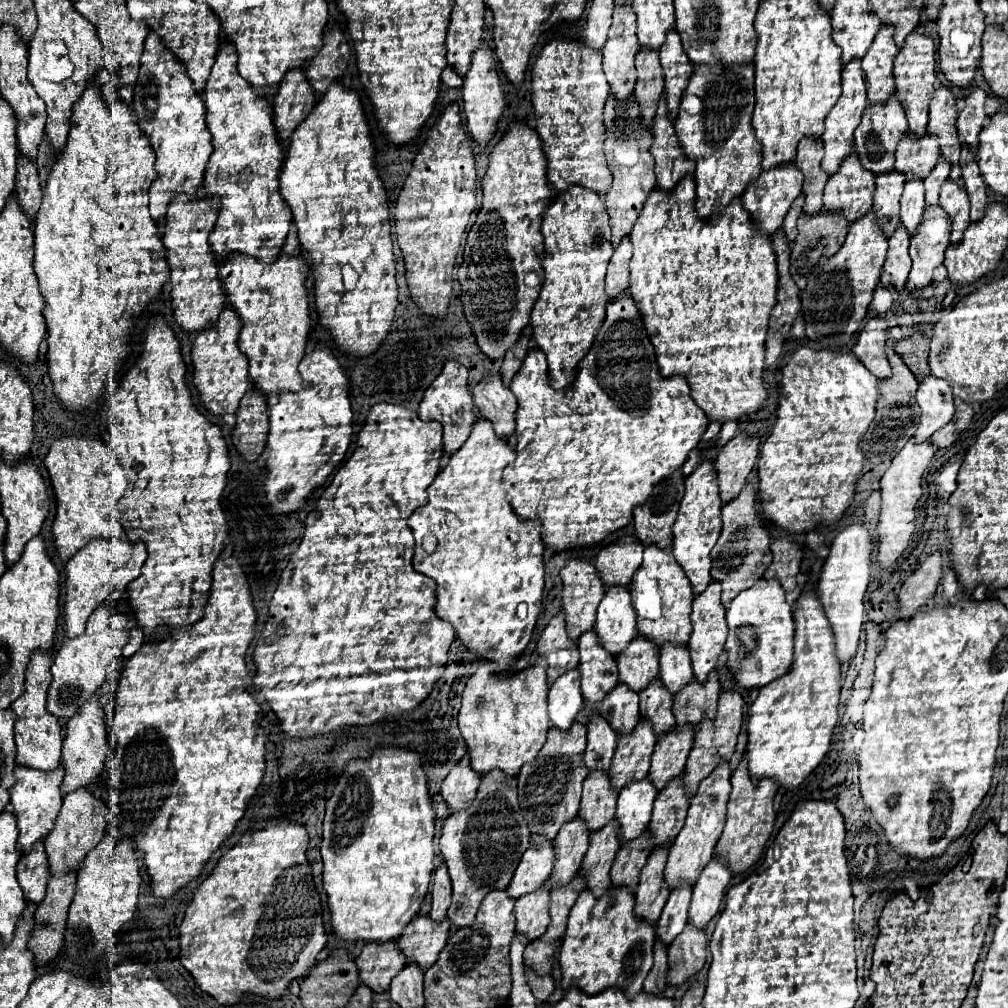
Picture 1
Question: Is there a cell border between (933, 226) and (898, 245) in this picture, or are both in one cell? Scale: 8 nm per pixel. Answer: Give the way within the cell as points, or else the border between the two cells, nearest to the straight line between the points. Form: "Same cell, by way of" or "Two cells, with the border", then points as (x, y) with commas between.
Two cells, with the border (907, 281), (912, 268), (912, 260), (909, 254), (910, 238)

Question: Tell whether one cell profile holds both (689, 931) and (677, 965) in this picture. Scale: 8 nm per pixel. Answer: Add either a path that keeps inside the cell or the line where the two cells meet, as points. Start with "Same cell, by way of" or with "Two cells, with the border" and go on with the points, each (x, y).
Same cell, by way of (677, 950)

